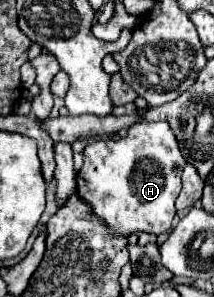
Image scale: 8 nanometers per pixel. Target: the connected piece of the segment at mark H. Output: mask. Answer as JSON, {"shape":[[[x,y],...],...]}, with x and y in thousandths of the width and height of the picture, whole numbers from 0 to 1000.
{"shape":[[[771,407],[734,414],[631,414],[603,448],[565,468],[463,468],[416,481],[388,508],[388,569],[360,582],[360,657],[425,697],[425,710],[509,764],[547,798],[593,798],[640,778],[752,791],[808,758],[818,670],[846,643],[846,576],[874,556],[836,481]]]}

